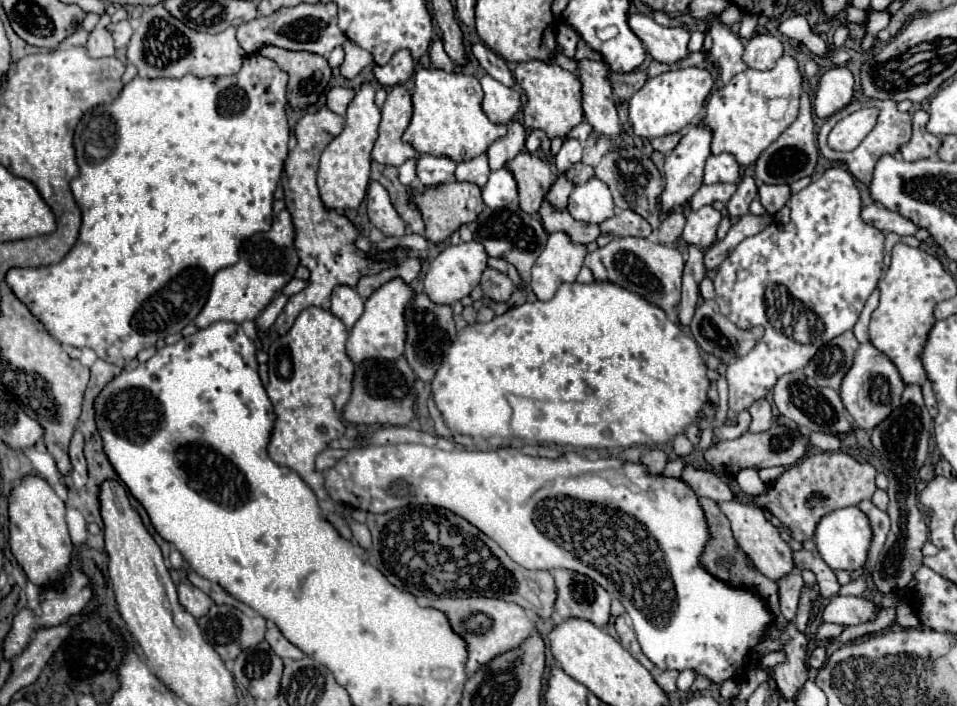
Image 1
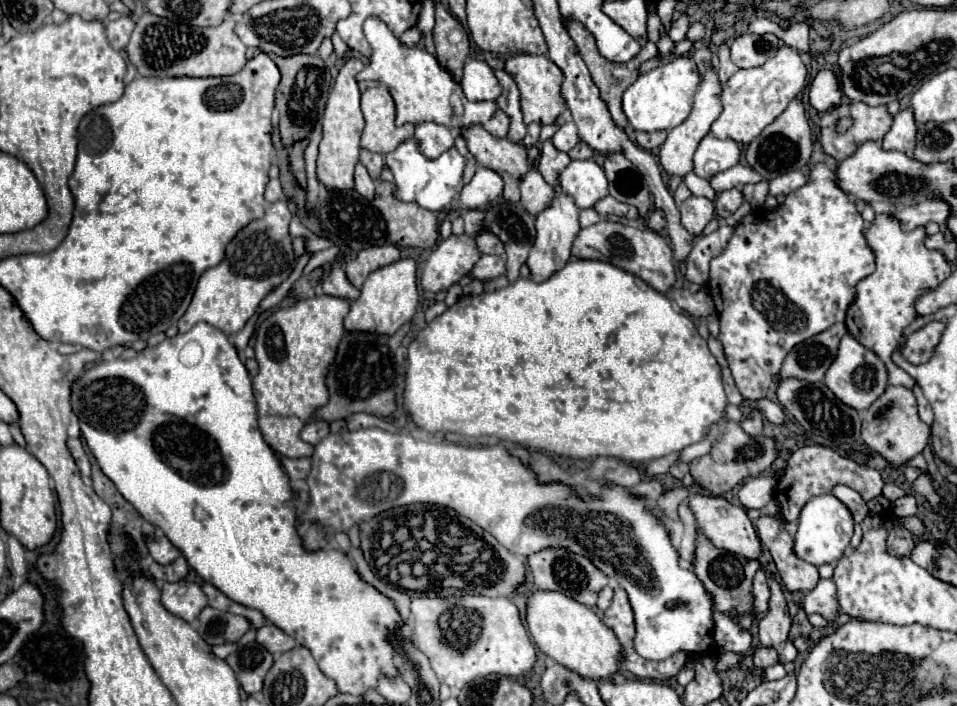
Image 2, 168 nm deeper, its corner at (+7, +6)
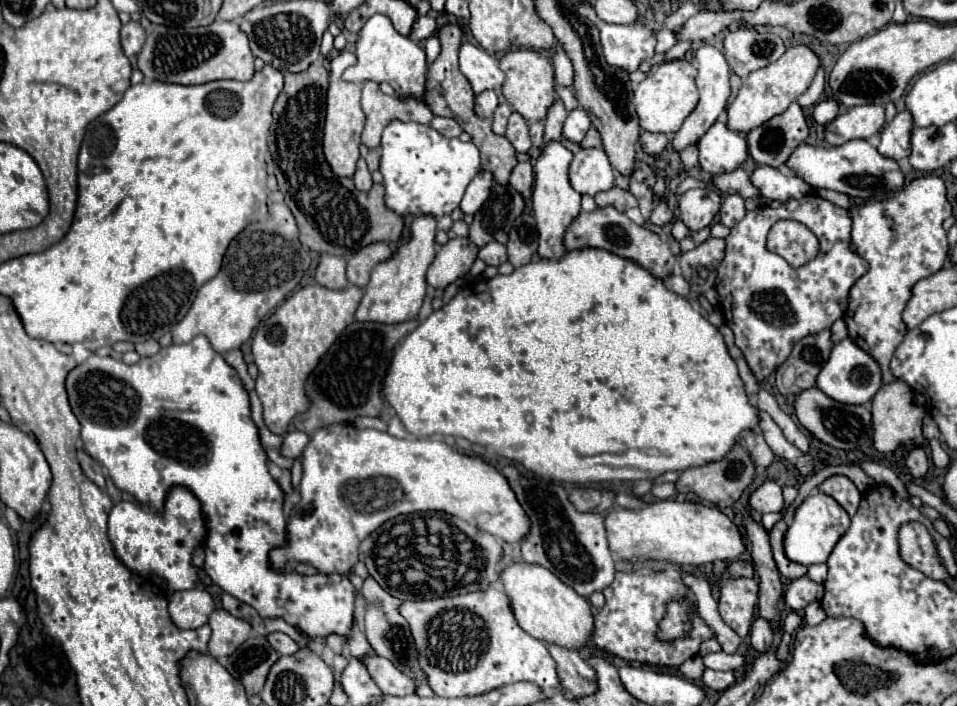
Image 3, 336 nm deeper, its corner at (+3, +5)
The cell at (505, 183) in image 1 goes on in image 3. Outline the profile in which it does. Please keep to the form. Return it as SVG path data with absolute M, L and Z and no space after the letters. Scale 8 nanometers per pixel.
M480 171L480 173L470 181L470 185L468 185L466 193L464 193L464 199L462 199L462 203L460 203L460 209L462 209L464 213L474 215L474 213L480 209L480 205L488 199L488 193L490 193L490 189L492 189L492 181L494 181L492 173Z

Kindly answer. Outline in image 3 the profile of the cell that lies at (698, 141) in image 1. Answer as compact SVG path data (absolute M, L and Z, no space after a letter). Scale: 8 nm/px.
M702 45L696 51L696 67L698 67L698 77L696 77L696 85L698 85L698 93L700 93L700 101L696 105L696 109L688 115L688 119L684 121L682 129L674 135L672 139L672 147L674 151L680 153L680 149L686 149L688 145L696 145L700 141L700 137L718 121L720 113L724 111L728 97L730 97L730 69L728 63L722 55L722 51L718 51L712 45Z

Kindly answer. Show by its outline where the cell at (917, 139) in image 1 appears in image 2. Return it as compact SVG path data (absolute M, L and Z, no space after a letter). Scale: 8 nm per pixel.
M906 108L894 116L894 124L892 124L890 132L882 138L882 148L910 154L914 150L914 144L916 144L914 114L910 108Z

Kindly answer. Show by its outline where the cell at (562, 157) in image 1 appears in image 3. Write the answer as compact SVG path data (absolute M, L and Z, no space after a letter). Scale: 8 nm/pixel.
M578 107L578 109L574 109L574 111L566 117L562 135L564 135L568 141L572 141L572 143L580 143L580 141L584 139L584 135L586 135L588 129L590 129L590 117L588 117L588 113L586 113L584 109Z

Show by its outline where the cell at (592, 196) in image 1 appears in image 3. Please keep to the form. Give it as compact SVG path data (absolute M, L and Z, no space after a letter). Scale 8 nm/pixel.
M580 149L574 155L570 163L570 185L590 197L614 187L614 169L604 149Z

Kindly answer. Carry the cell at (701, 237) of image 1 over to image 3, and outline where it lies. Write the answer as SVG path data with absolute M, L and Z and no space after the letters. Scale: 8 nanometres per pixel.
M690 189L680 197L682 221L690 231L708 227L720 209L720 195L714 189Z

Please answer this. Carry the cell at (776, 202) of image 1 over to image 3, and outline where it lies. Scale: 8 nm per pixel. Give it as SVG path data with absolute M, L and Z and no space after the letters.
M736 169L732 173L724 173L724 175L714 175L714 185L724 193L736 193L744 199L748 197L760 197L760 191L750 183L748 173L744 169Z

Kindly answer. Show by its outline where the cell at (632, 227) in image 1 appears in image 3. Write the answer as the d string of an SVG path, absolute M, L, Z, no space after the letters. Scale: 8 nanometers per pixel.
M612 187L612 189L604 191L604 193L596 193L596 195L594 195L594 201L596 201L598 207L608 207L608 205L612 205L614 209L620 209L622 213L624 213L626 209L630 209L630 207L636 207L636 199L634 199L628 191L620 189L620 187Z

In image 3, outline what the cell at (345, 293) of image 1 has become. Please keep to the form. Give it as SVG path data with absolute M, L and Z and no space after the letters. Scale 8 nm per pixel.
M322 255L316 269L316 281L326 289L346 289L346 261L336 255Z

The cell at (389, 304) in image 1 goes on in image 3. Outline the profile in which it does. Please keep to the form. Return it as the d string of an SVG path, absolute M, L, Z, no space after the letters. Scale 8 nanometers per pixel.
M420 215L412 221L412 239L402 243L396 255L388 261L382 261L374 267L364 297L356 311L358 321L376 321L376 323L402 323L418 315L424 295L426 295L426 269L434 261L434 233L436 219L432 215Z

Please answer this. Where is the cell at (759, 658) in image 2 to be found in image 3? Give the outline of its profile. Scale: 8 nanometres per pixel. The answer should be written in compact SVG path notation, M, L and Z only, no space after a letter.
M758 617L754 623L752 623L752 629L750 629L750 643L752 647L758 651L758 653L766 653L772 645L772 629L770 629L770 623L762 617Z

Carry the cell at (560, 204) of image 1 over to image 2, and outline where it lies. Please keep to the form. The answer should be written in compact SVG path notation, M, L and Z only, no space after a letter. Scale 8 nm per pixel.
M552 140L542 142L538 172L544 176L544 180L548 184L558 184L558 176L568 164L570 164L570 156L566 152L560 152L558 148L554 148Z

